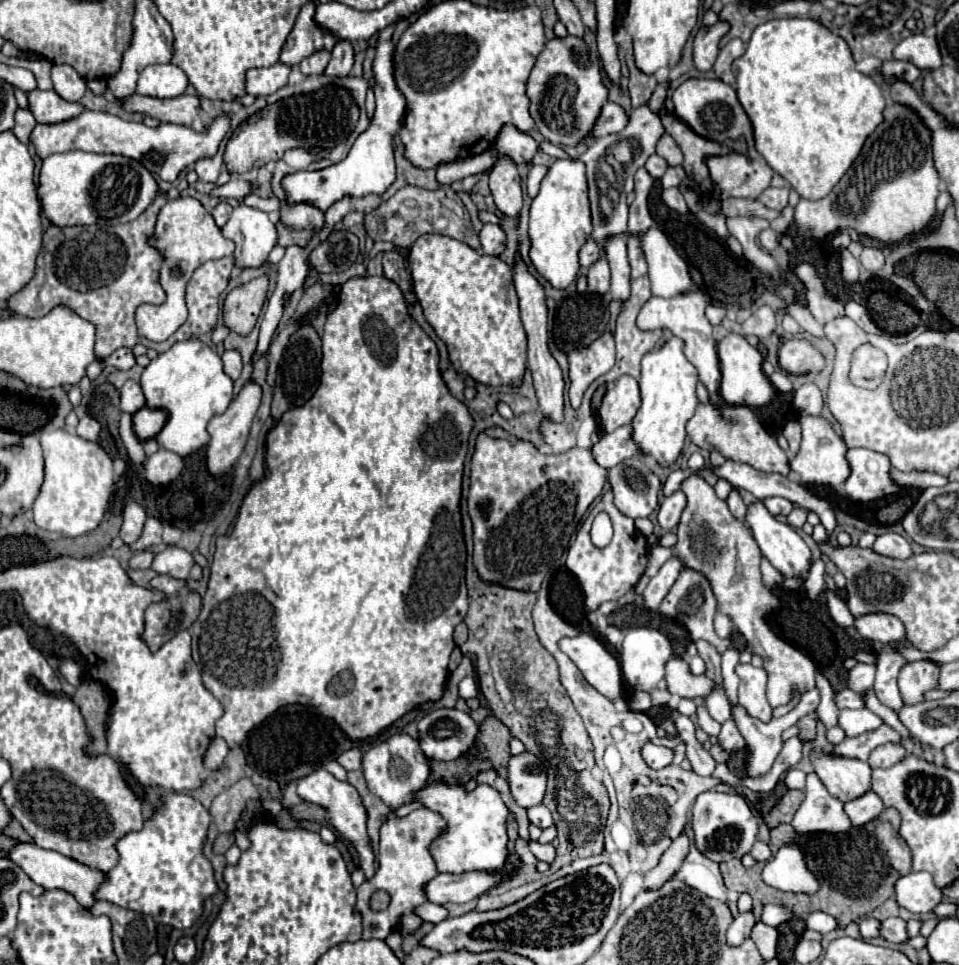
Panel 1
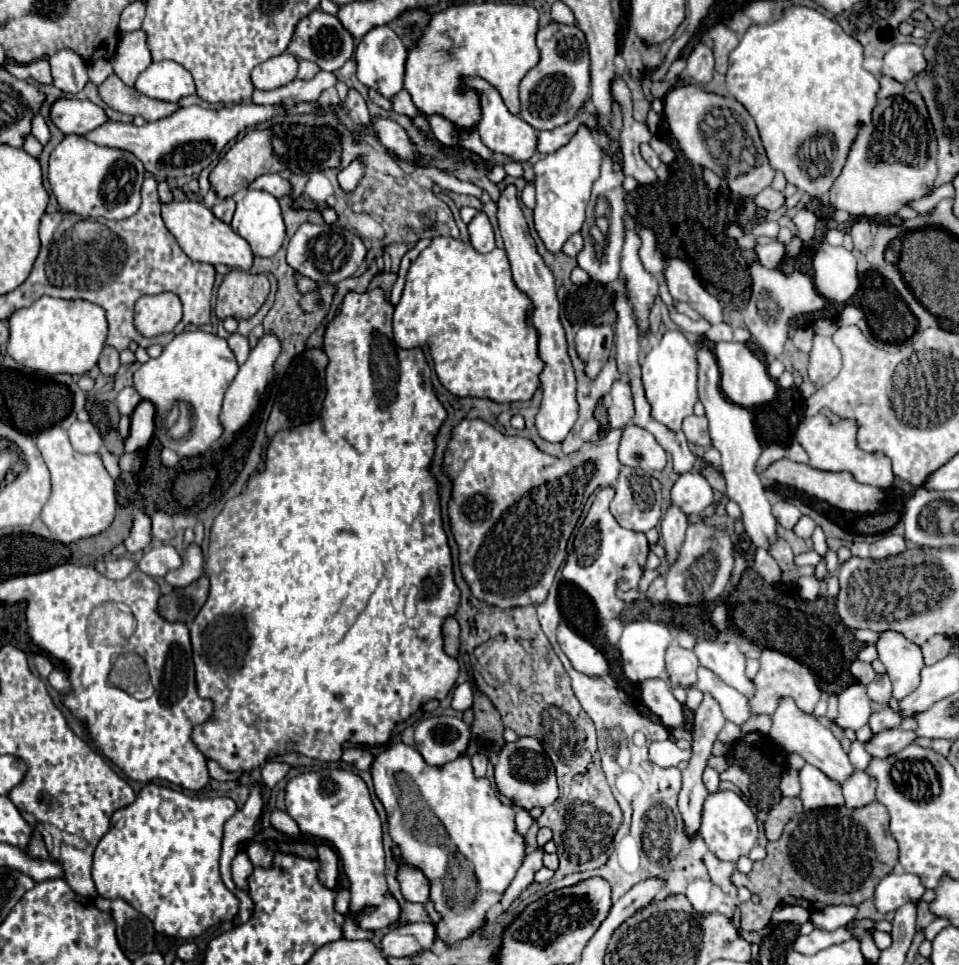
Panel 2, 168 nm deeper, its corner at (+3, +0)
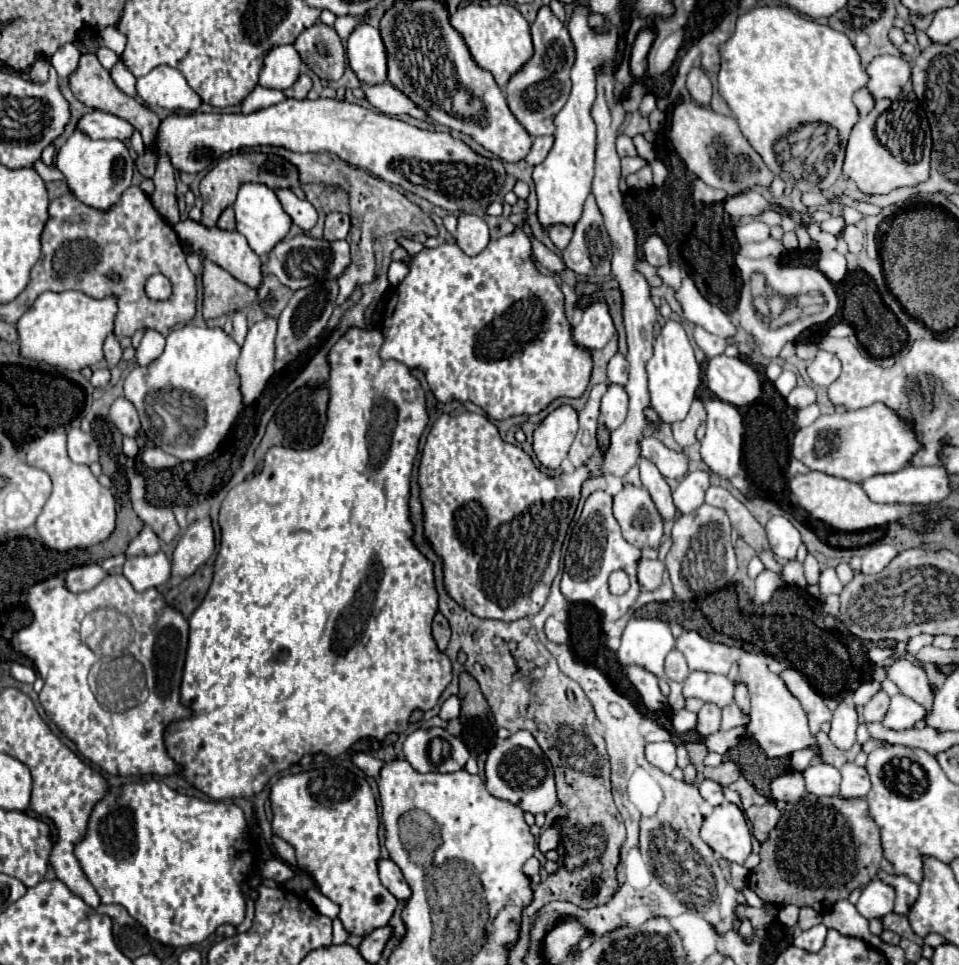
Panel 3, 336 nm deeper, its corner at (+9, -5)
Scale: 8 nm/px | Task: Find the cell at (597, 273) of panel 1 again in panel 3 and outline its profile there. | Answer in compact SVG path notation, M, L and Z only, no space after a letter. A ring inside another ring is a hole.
M592 196L586 198L584 214L574 226L574 238L562 252L564 264L580 276L608 276L612 244L606 232L602 212Z

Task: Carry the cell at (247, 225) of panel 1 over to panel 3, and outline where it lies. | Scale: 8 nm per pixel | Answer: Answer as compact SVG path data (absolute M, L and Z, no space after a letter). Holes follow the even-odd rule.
M244 184L238 190L238 200L234 202L234 210L236 210L236 230L248 240L250 248L258 256L268 254L274 248L274 244L278 244L288 234L292 226L292 220L282 210L274 190L264 184Z

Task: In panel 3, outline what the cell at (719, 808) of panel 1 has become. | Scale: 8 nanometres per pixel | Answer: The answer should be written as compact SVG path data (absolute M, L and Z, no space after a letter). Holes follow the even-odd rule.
M724 802L712 810L700 828L702 840L728 862L744 864L748 854L752 852L752 833L744 812L732 804Z

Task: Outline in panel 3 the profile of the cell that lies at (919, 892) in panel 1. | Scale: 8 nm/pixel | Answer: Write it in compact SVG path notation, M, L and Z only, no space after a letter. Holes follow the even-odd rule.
M872 880L868 886L862 888L860 900L856 904L858 912L872 920L872 918L884 918L892 912L894 906L894 888L890 884L882 884L882 880Z

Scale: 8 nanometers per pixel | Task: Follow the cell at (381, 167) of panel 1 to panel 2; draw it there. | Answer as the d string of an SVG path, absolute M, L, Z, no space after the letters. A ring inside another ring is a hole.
M388 25L374 27L362 37L362 41L356 47L356 65L358 65L356 75L364 85L378 89L386 99L392 99L402 89L406 57L408 57L408 49Z

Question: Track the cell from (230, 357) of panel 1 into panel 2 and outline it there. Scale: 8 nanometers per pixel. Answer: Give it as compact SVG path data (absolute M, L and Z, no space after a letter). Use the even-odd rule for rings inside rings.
M232 333L230 339L228 339L228 345L232 347L238 363L244 363L244 359L248 359L248 353L250 353L248 337L244 337L244 335L240 335L240 333Z

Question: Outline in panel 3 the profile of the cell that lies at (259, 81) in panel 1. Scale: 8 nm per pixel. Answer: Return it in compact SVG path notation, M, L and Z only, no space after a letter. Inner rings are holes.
M278 46L266 54L264 66L260 70L260 86L286 90L290 88L300 74L300 56L294 46Z

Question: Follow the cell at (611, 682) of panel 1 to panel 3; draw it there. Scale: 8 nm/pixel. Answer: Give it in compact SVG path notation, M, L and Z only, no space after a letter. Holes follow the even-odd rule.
M552 616L546 620L546 636L548 636L548 640L552 640L556 644L566 644L566 640L568 640L566 626Z

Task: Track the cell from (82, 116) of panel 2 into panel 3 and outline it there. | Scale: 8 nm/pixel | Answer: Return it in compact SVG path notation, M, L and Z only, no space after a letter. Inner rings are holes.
M92 110L90 114L84 114L78 124L76 130L90 136L90 138L130 138L134 132L134 126L114 114L106 114L102 110Z

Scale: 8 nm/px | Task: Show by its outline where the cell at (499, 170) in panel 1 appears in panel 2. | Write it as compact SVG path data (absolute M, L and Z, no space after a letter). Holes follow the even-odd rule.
M508 185L502 191L500 203L498 203L498 225L500 225L504 247L506 247L510 265L512 265L514 281L524 293L530 295L530 299L534 303L532 323L540 331L540 357L546 363L546 367L540 375L544 397L542 397L540 411L536 415L536 429L538 429L540 437L546 439L548 443L562 443L578 419L576 377L574 377L574 367L572 367L572 361L568 355L568 343L566 343L564 327L560 323L560 303L556 299L554 275L550 273L550 269L546 267L546 263L542 261L542 257L536 251L536 243L528 231L526 219L520 211L520 205L518 205L514 185Z

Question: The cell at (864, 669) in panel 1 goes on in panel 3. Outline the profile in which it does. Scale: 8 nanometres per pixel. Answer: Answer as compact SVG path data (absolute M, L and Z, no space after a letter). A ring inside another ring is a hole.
M840 700L838 708L834 710L832 716L832 730L830 730L830 740L842 748L848 750L856 742L856 728L858 728L858 712L852 704L846 700Z

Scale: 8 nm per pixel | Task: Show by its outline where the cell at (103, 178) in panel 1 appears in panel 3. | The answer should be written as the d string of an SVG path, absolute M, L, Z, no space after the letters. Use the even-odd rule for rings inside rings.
M74 132L74 134L62 144L62 148L58 150L58 154L56 154L56 168L64 174L66 186L68 186L70 194L72 194L78 202L86 204L88 208L106 212L106 210L110 210L114 204L118 204L118 200L122 198L122 192L124 192L126 188L130 188L130 184L132 184L132 172L134 172L134 160L132 160L128 148L126 148L120 140L90 140L90 138L84 136L82 132Z

